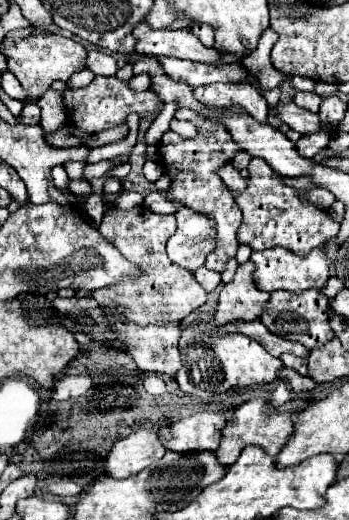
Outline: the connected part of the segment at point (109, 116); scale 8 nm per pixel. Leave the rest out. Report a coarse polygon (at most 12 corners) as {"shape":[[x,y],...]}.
{"shape":[[117,76],[67,88],[69,124],[101,132],[137,112],[155,118],[159,98]]}

